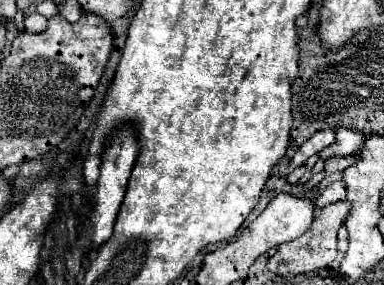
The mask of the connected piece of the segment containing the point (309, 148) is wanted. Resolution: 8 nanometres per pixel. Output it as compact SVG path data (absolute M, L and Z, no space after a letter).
M326 129L326 131L318 131L318 133L314 133L298 151L296 151L296 155L294 155L294 159L290 161L290 167L288 167L288 171L294 171L296 167L300 167L300 165L304 165L312 155L316 155L316 153L320 153L324 147L328 147L328 145L332 145L334 143L334 131L332 129Z

